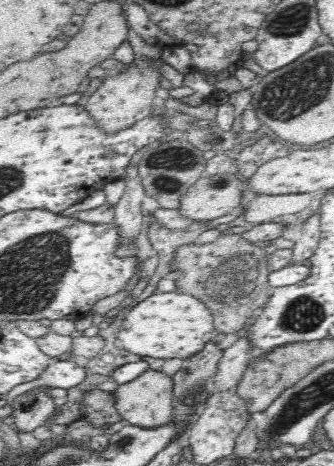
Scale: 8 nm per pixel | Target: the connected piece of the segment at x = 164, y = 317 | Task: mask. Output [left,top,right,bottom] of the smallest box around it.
[117,292,213,359]

